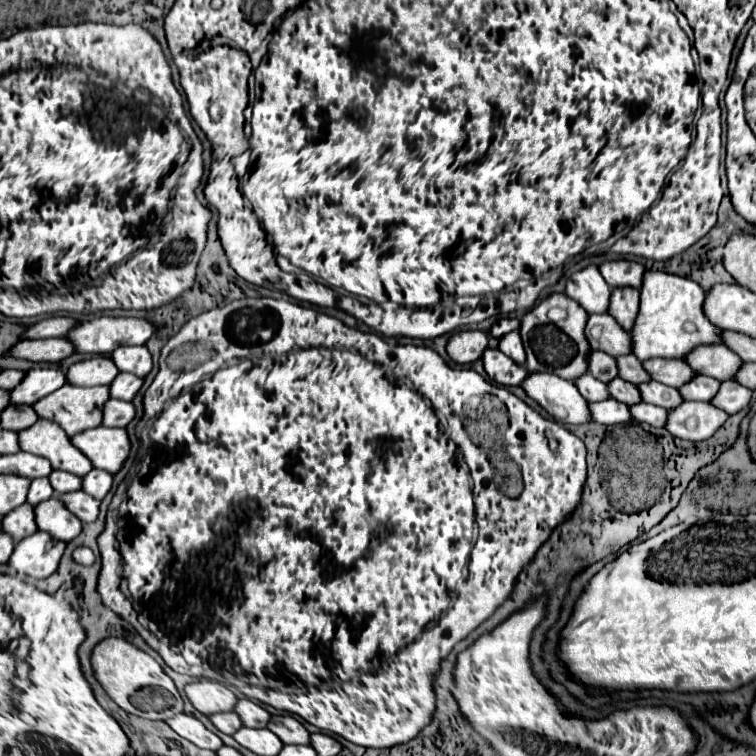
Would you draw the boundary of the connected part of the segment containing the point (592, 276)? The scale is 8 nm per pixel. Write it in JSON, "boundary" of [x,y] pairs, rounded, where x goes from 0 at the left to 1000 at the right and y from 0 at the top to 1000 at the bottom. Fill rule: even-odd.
{"boundary":[[[776,352],[750,370],[747,389],[758,394],[769,407],[774,407],[779,415],[798,415],[806,405],[806,389],[808,378],[798,370],[790,352]]]}

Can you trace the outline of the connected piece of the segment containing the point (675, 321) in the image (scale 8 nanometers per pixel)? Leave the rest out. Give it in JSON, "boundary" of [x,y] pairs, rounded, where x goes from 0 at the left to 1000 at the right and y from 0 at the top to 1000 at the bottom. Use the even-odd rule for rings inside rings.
{"boundary":[[[856,357],[848,376],[848,399],[843,426],[832,444],[837,447],[837,466],[848,479],[856,474],[903,474],[925,455],[951,455],[951,434],[943,431],[930,415],[927,378],[911,368],[893,362]]]}

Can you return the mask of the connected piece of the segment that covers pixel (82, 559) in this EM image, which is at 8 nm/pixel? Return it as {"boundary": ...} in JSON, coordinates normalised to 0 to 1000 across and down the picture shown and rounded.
{"boundary":[[[104,722],[104,725],[99,725],[94,735],[97,735],[99,743],[104,743],[104,746],[115,746],[115,749],[123,746],[123,741],[126,741],[126,735],[118,730],[115,722]]]}

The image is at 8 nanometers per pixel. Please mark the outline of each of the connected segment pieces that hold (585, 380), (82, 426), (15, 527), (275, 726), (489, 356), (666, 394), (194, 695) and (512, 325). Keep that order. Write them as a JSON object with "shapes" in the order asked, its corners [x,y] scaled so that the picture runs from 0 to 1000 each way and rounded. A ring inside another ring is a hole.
{"shapes":[[[[771,495],[763,505],[758,505],[766,516],[769,524],[774,524],[776,532],[795,532],[795,529],[803,529],[806,521],[803,521],[803,508],[792,505],[790,500],[784,500],[782,495]]],[[[86,508],[81,516],[62,521],[54,532],[44,534],[44,542],[57,556],[75,558],[91,577],[126,566],[134,561],[136,534],[144,529],[142,511],[104,513]]],[[[38,667],[25,669],[22,675],[17,675],[15,680],[7,683],[7,690],[1,696],[4,696],[1,701],[7,701],[7,706],[17,706],[20,717],[25,717],[28,712],[36,712],[38,706],[44,706],[49,701],[44,669],[38,669]]],[[[358,947],[353,966],[366,971],[374,984],[409,984],[409,968],[385,947]]],[[[642,460],[642,468],[636,471],[639,487],[649,503],[665,511],[687,511],[697,500],[697,489],[687,481],[681,481],[676,474],[671,474],[665,466]]],[[[866,503],[864,505],[853,505],[853,511],[848,511],[845,521],[848,521],[851,532],[874,537],[880,542],[888,542],[888,540],[893,540],[893,537],[898,537],[903,532],[893,513],[885,513],[880,508],[866,505]]],[[[276,899],[247,905],[242,910],[242,918],[255,931],[255,937],[271,947],[284,942],[303,942],[313,929],[313,921],[300,907]]],[[[663,421],[649,437],[647,437],[647,442],[652,444],[652,447],[663,447],[665,442],[671,442],[671,439],[676,439],[676,437],[684,437],[687,434],[687,423],[684,421]]]]}

